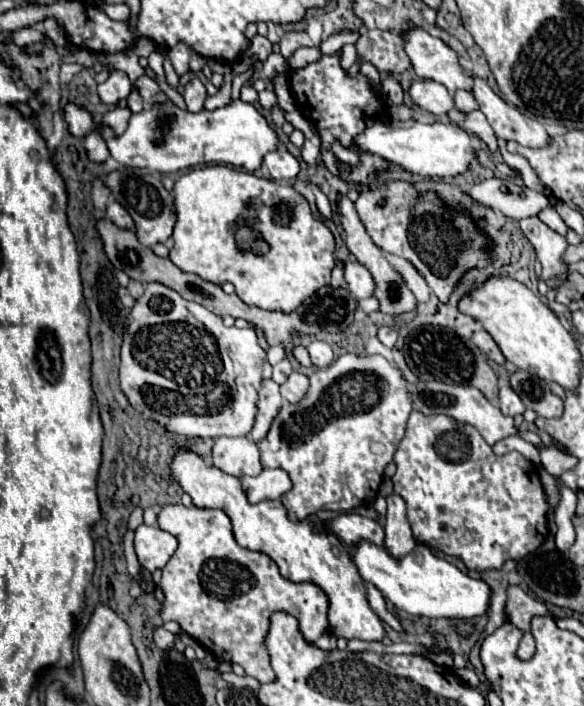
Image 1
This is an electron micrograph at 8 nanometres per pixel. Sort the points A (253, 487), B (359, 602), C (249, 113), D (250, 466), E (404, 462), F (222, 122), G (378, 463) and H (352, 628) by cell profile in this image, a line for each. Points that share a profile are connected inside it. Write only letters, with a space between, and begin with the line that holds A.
A
B H
C F
D
E
G

